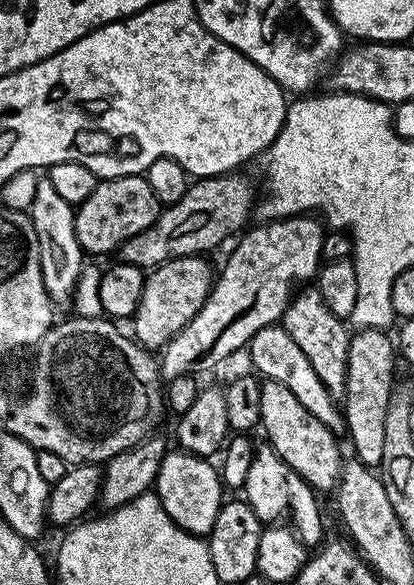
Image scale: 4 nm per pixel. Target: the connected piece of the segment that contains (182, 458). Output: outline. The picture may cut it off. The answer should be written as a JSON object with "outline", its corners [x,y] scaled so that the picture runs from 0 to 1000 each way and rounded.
{"outline":[[[425,773],[399,776],[374,824],[377,846],[394,860],[394,874],[413,880],[428,899],[457,911],[502,915],[510,901],[519,901],[519,880],[529,880],[539,862],[539,824],[527,797],[473,774]]]}

